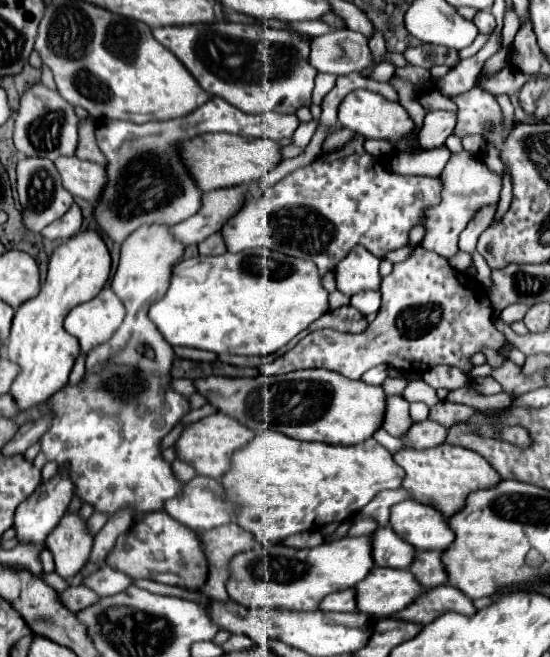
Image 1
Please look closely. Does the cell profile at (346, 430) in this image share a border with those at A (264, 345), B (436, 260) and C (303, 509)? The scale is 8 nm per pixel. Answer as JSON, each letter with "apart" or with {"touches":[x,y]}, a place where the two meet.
{"A":"apart","B":{"touches":[313,368]},"C":{"touches":[314,441]}}

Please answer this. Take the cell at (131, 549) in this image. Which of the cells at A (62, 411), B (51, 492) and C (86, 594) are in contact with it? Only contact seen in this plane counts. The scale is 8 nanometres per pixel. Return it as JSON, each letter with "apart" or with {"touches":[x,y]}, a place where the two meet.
{"A":{"touches":[148,513]},"B":"apart","C":"apart"}

